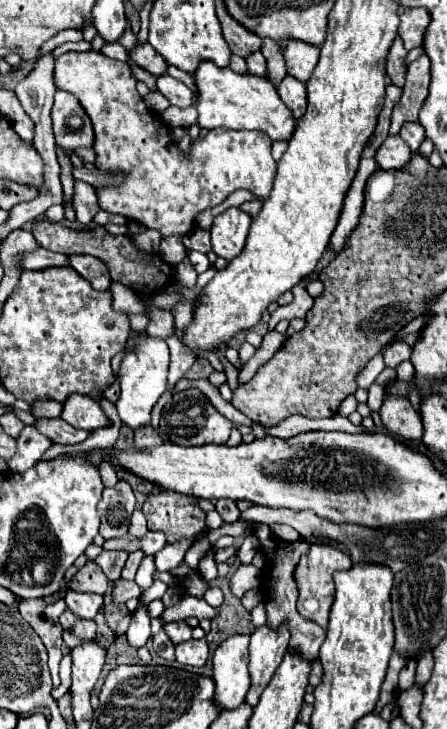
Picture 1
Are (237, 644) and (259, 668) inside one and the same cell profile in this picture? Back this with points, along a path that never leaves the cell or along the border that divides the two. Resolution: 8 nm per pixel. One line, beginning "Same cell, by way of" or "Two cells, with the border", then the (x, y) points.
Two cells, with the border (245, 703), (245, 698), (248, 694), (249, 686), (251, 685), (248, 671), (249, 636)

